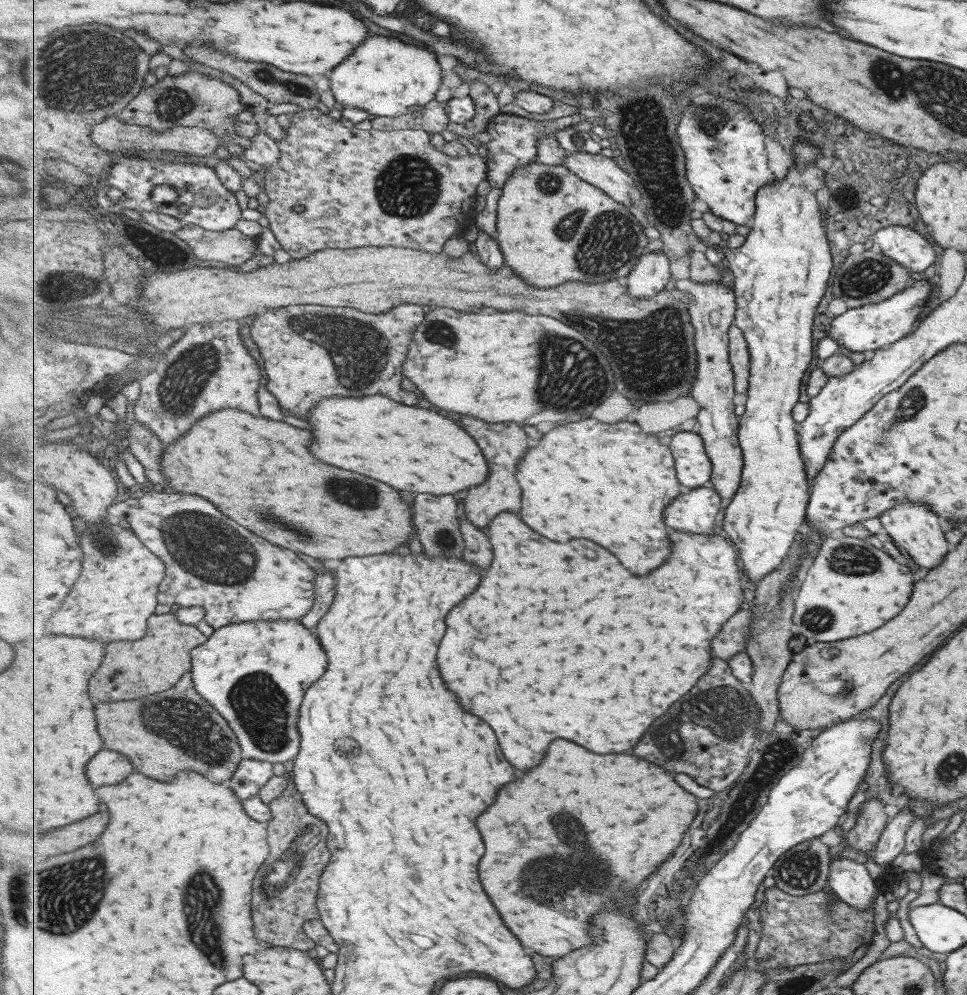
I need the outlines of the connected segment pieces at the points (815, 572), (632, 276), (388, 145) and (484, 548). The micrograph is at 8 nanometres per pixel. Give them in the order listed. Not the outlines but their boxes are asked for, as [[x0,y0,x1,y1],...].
[[793,535,913,643],[625,251,671,299],[264,109,488,259],[460,516,493,570]]

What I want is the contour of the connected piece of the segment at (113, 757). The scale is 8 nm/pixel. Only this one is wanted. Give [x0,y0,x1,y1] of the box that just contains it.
[87,750,135,786]

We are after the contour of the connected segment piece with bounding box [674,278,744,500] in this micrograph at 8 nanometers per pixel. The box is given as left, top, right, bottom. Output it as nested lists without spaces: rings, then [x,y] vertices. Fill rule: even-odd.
[[[690,278],[675,279],[674,288],[684,290],[689,295],[687,309],[691,316],[691,324],[695,328],[695,350],[698,352],[698,373],[695,376],[696,383],[691,393],[700,406],[697,420],[701,427],[698,433],[703,437],[706,450],[714,465],[711,486],[718,491],[723,500],[725,498],[733,499],[742,483],[744,469],[744,454],[738,437],[740,417],[735,414],[735,400],[733,400],[736,392],[736,374],[730,361],[730,329],[735,326],[738,300],[734,289],[731,290],[725,284],[718,282],[694,282]]]

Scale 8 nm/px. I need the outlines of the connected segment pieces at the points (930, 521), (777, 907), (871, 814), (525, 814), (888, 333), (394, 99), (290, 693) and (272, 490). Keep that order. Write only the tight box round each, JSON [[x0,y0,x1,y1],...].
[[878,501,951,570],[753,887,873,969],[843,798,889,862],[479,740,697,958],[828,279,933,352],[329,36,444,117],[192,619,327,763],[161,408,418,560]]

